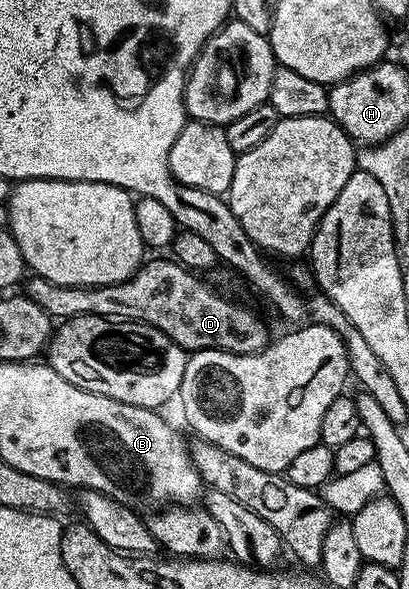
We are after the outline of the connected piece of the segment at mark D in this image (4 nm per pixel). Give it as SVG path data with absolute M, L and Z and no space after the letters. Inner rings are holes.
M154 256L151 260L143 261L142 265L138 267L138 270L132 275L126 282L120 284L108 284L107 286L61 286L60 284L52 284L48 280L34 276L25 283L26 290L24 290L25 297L31 298L36 304L40 304L40 308L44 308L44 312L49 314L51 319L65 320L68 318L75 318L81 314L95 314L101 318L117 318L124 322L143 322L148 324L152 328L156 328L160 332L164 332L164 336L168 336L176 344L180 344L180 348L187 352L193 352L196 350L219 350L220 352L232 352L233 354L255 354L263 350L265 346L270 345L272 341L272 333L268 327L262 323L262 318L254 310L249 310L246 306L241 306L238 302L229 302L222 294L217 294L208 283L205 282L205 277L199 276L195 271L187 270L186 267L181 266L179 262L175 262L173 257L170 256Z

